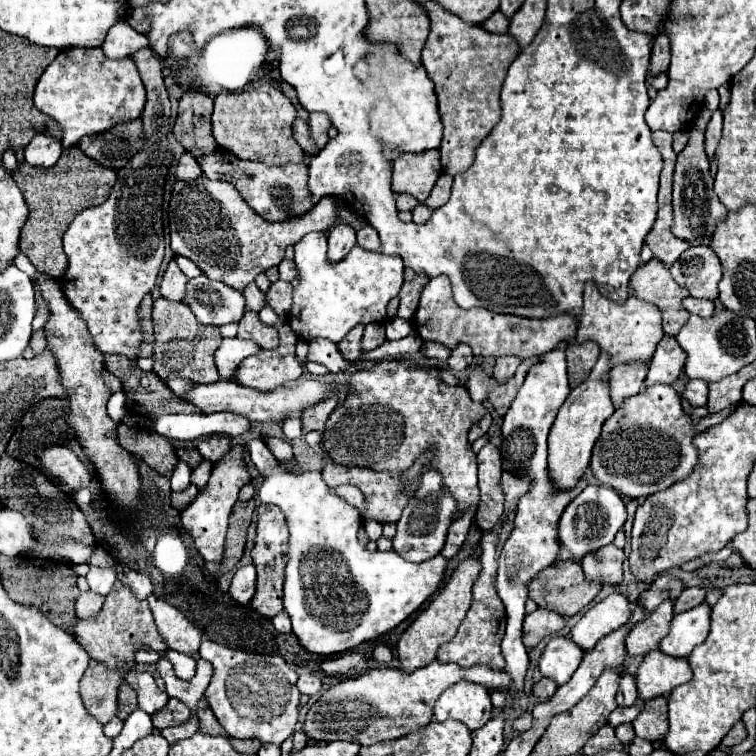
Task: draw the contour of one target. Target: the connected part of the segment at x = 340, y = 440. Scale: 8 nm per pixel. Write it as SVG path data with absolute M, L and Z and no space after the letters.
M386 361L386 363L380 363L378 367L372 367L372 369L362 369L362 371L356 371L354 375L352 375L352 381L350 381L350 387L352 387L352 391L354 391L354 395L350 395L346 401L344 401L344 405L338 405L336 409L334 409L334 413L330 415L330 419L326 421L326 429L324 429L324 433L322 433L322 445L324 445L324 455L328 455L330 459L334 459L336 463L344 463L344 465L358 465L358 467L370 467L370 469L374 469L374 471L388 471L390 475L402 475L412 463L414 463L414 459L428 447L428 445L432 445L432 443L436 443L436 447L438 447L438 451L436 451L436 455L432 457L432 461L422 469L422 473L426 471L426 469L436 469L436 471L440 471L442 475L444 475L444 483L446 483L446 489L456 497L456 501L458 501L458 513L454 515L454 519L456 517L460 517L468 507L476 507L478 505L478 485L476 485L476 455L472 453L472 449L470 449L470 443L468 443L468 439L466 439L466 435L468 435L468 429L486 413L486 407L482 405L482 403L474 403L472 399L470 399L470 395L468 395L468 391L466 391L466 387L462 385L456 385L456 387L452 387L452 385L446 385L434 371L426 371L426 369L412 369L410 365L406 365L406 363L400 363L400 361Z

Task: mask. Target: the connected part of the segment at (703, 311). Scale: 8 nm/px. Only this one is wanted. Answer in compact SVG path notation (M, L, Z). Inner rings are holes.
M686 297L682 301L684 309L694 313L694 315L700 315L700 317L710 317L714 313L714 303L708 301L708 299L694 299L694 297Z

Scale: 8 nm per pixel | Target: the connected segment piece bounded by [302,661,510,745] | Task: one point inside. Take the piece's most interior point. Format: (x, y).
(384, 703)

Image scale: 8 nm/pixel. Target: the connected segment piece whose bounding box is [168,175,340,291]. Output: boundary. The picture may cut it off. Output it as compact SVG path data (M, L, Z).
M202 175L194 181L176 181L176 185L172 189L172 199L170 199L170 209L168 209L170 247L176 255L182 255L182 257L188 257L190 261L194 261L204 271L206 277L222 281L228 287L234 287L236 291L244 291L258 273L278 265L284 259L284 251L288 245L296 245L306 233L312 233L312 231L326 233L332 227L332 223L336 223L338 209L340 207L336 205L336 201L332 197L322 197L310 213L306 213L298 219L270 223L270 221L264 221L260 215L256 215L246 205L246 201L240 197L240 191L234 185L230 185L226 181L212 181Z

